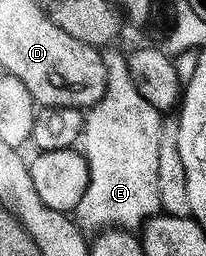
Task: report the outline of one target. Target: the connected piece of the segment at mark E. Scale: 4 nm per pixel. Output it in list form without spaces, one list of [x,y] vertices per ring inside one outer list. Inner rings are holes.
[[[114,50],[102,51],[108,73],[106,93],[85,116],[85,130],[98,132],[88,152],[90,181],[76,208],[76,222],[91,233],[107,228],[138,229],[162,211],[160,151],[164,142],[163,116],[140,97],[130,75],[127,56]]]

